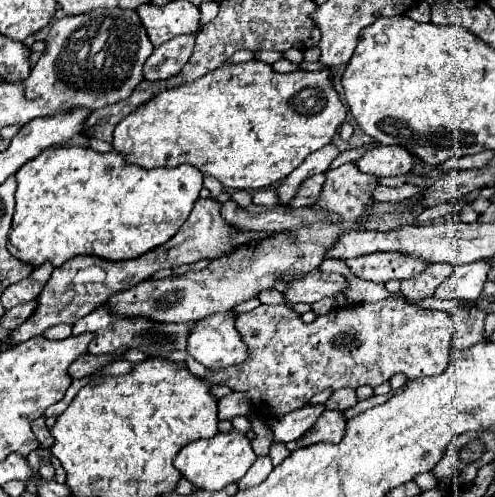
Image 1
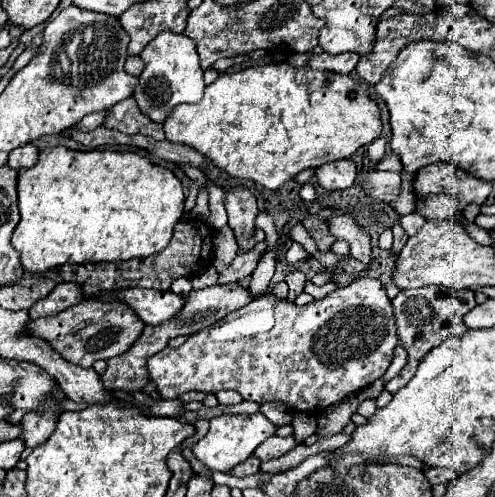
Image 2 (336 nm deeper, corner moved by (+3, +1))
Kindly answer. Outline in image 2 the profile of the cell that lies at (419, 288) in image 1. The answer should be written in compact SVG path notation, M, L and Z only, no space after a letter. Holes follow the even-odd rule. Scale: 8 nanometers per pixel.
M430 285L430 287L420 287L420 289L402 289L392 299L392 307L394 307L394 317L396 317L398 337L408 351L408 363L402 367L402 371L394 379L390 379L386 383L386 391L396 393L414 377L420 359L430 349L434 349L436 345L440 345L444 339L448 339L452 335L466 333L466 325L464 325L462 317L464 317L464 313L468 313L470 309L476 307L476 299L474 299L474 293L466 291L466 289L456 291L456 289L448 289L448 287Z

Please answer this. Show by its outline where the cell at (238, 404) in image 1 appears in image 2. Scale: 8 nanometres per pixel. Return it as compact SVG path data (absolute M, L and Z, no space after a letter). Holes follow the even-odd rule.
M218 391L216 399L220 405L238 405L242 401L242 397L236 391Z

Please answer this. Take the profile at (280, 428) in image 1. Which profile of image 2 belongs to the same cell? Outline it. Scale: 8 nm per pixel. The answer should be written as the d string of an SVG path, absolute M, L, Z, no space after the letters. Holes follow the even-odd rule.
M250 457L248 461L242 461L234 469L230 469L228 475L232 475L232 477L250 477L250 475L258 473L258 469L260 469L260 461L256 461L256 457Z

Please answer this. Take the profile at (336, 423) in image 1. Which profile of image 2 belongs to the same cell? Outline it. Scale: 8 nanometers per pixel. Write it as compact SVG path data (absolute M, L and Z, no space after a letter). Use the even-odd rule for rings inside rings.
M274 435L268 441L264 441L264 445L260 445L260 449L256 449L254 457L264 463L264 461L270 461L274 457L282 457L284 453L288 453L294 447L296 447L296 441L294 441L292 435L290 437L278 437L278 435Z

